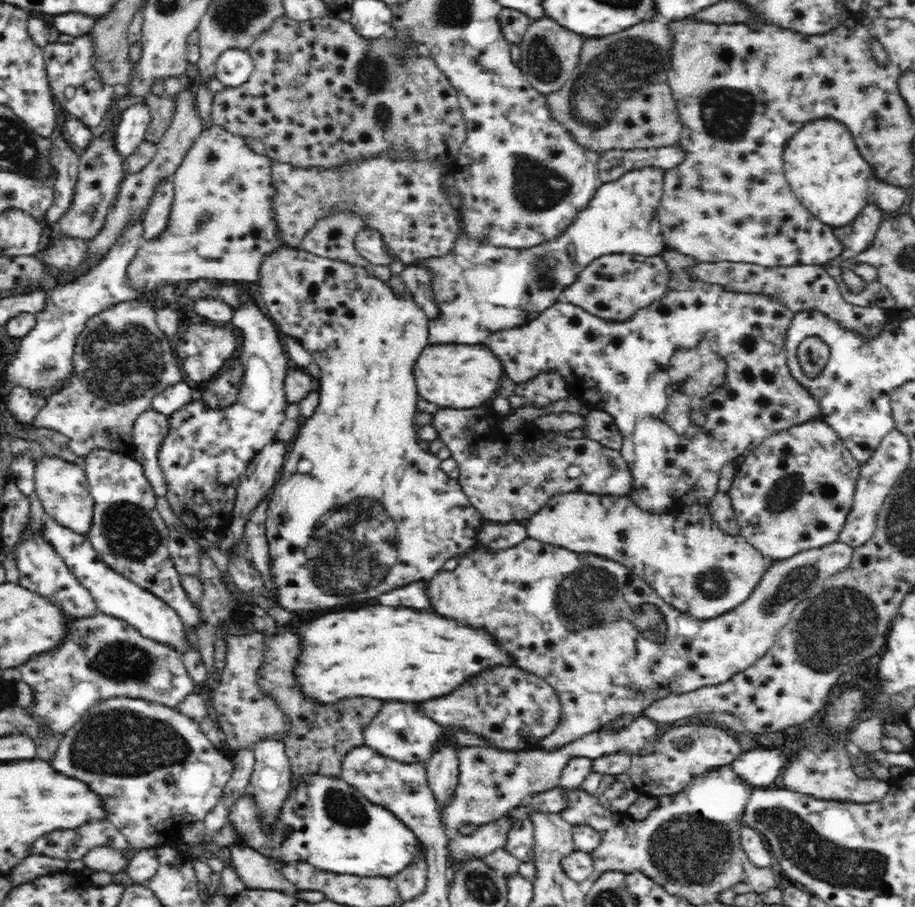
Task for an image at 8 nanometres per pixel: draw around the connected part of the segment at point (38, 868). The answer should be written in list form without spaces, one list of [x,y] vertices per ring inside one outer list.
[[[28,855],[24,857],[9,874],[11,888],[18,888],[40,876],[54,875],[66,871],[67,861],[48,858],[44,855]]]

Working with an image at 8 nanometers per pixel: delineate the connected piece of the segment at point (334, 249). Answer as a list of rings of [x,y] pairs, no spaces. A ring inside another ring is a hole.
[[[342,212],[340,215],[320,220],[306,233],[298,248],[318,256],[364,265],[370,271],[372,268],[370,262],[363,259],[354,246],[355,234],[364,228],[365,223],[356,215],[346,215]]]

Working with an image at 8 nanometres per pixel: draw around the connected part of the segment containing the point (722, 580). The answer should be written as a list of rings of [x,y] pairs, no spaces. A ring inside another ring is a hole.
[[[569,492],[552,496],[536,514],[523,523],[527,536],[544,544],[564,548],[580,555],[598,554],[604,559],[624,564],[630,571],[642,576],[646,584],[660,596],[660,600],[677,610],[694,616],[694,619],[708,620],[732,612],[750,598],[754,588],[772,569],[773,559],[764,557],[741,535],[726,535],[711,517],[709,505],[692,503],[686,505],[680,514],[664,512],[650,514],[635,507],[624,495],[596,495],[584,492]]]

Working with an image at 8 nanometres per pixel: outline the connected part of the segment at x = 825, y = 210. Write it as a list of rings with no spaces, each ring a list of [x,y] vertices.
[[[834,120],[815,121],[802,128],[783,152],[784,174],[796,199],[818,220],[836,228],[852,224],[868,204],[868,184],[872,176],[868,162],[858,154],[846,130]]]

